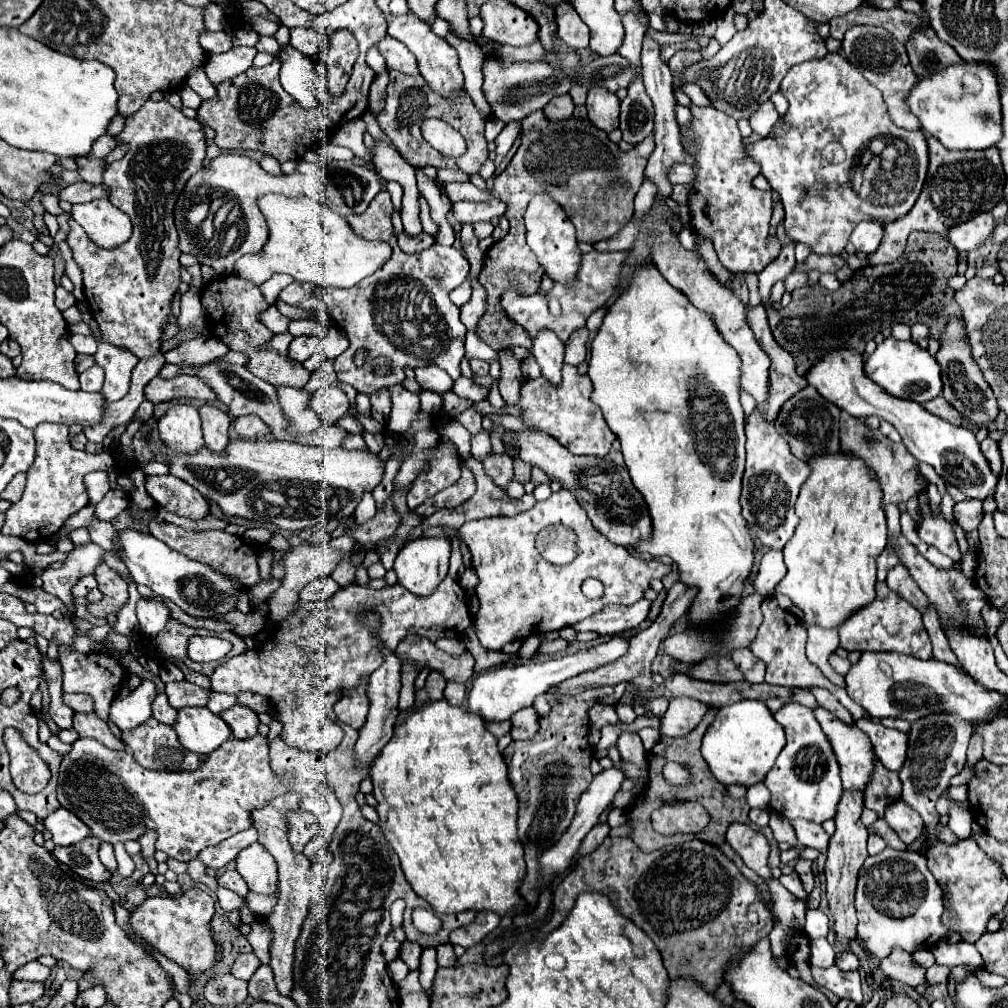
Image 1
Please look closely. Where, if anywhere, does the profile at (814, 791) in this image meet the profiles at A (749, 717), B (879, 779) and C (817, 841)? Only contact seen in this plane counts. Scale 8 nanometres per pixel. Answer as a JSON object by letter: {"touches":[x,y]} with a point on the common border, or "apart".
{"A":{"touches":[782,747]},"B":"apart","C":{"touches":[806,820]}}

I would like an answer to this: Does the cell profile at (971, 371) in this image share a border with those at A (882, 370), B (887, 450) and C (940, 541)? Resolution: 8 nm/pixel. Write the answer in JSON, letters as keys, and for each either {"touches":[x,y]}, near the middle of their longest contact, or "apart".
{"A":{"touches":[941,373]},"B":"apart","C":"apart"}

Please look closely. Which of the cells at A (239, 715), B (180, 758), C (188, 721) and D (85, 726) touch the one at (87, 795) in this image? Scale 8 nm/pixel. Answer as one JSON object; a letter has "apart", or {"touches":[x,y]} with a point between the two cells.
{"A":{"touches":[245,739]},"B":{"touches":[162,770]},"C":{"touches":[219,746]},"D":{"touches":[102,743]}}

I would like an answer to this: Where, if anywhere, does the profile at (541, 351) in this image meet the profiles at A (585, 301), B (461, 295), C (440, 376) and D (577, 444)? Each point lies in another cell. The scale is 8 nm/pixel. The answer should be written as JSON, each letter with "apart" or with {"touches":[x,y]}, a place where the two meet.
{"A":{"touches":[550,330]},"B":"apart","C":"apart","D":{"touches":[550,382]}}

